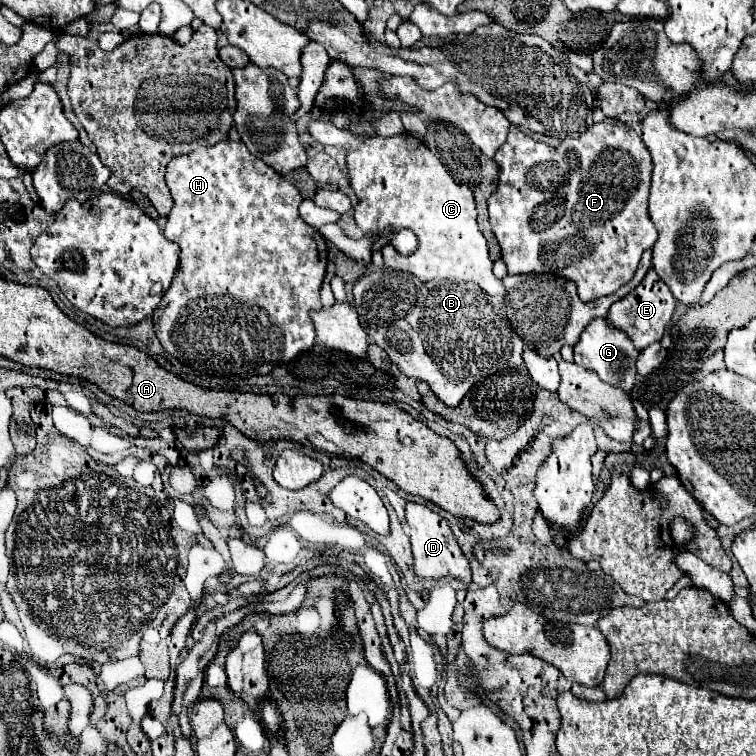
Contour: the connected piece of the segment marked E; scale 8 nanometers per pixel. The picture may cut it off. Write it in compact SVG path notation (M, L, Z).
M649 270L643 282L629 296L611 304L605 320L613 328L619 328L621 332L625 332L637 350L645 350L649 344L661 340L667 324L671 322L675 306L677 302L675 298L671 298L671 290L667 290L667 284L653 270Z

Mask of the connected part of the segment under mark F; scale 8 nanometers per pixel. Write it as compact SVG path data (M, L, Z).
M607 118L601 124L593 124L579 138L563 140L557 148L535 142L517 126L511 126L505 144L495 154L495 162L499 164L499 182L489 198L489 222L509 274L545 272L565 276L575 282L583 302L609 296L633 278L641 254L655 244L657 234L645 210L651 156L629 126Z

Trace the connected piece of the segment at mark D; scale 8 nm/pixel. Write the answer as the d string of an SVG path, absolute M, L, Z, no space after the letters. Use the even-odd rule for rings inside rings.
M407 502L405 506L405 516L407 516L407 526L409 526L409 536L411 536L411 546L413 546L413 570L419 580L439 580L439 578L457 578L465 584L471 582L471 568L467 558L463 556L449 522L439 516L437 512L429 510L423 504Z

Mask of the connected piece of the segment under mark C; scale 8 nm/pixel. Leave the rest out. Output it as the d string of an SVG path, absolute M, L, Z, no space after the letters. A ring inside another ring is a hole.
M317 120L309 122L309 134L323 145L349 148L349 178L357 196L353 210L355 222L363 232L377 234L409 228L417 234L419 248L411 256L401 256L393 246L383 246L381 252L387 268L409 272L421 278L421 282L447 276L455 282L479 282L487 294L505 298L505 290L501 290L503 282L491 272L493 262L489 258L487 242L477 228L477 210L471 188L457 182L423 140L411 134L399 134L389 140L383 140L381 136L355 136Z

